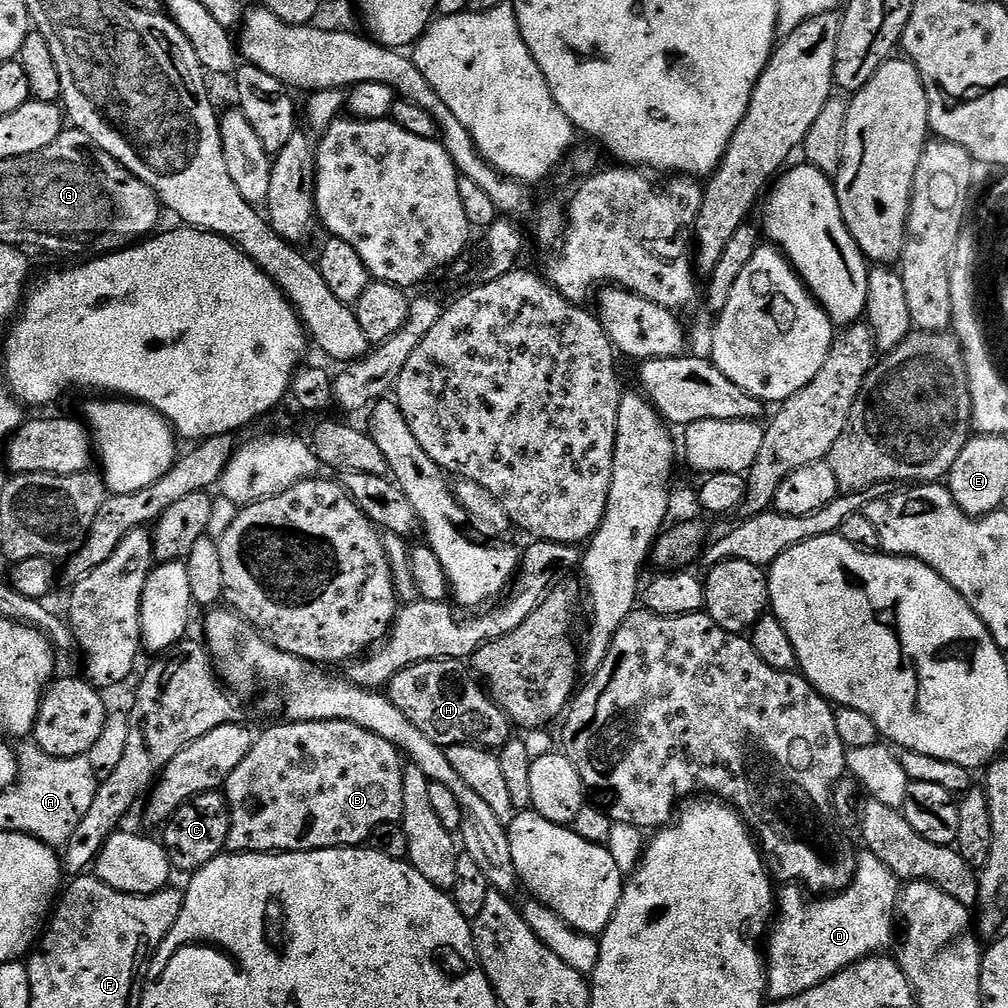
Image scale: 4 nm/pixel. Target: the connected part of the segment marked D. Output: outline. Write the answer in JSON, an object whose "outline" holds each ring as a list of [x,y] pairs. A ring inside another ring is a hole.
{"outline":[[[867,850],[859,853],[852,884],[839,894],[809,898],[799,886],[784,886],[781,892],[779,889],[778,915],[766,940],[767,995],[776,1002],[789,1000],[851,964],[883,953],[892,940],[892,919],[897,916],[896,876]]]}

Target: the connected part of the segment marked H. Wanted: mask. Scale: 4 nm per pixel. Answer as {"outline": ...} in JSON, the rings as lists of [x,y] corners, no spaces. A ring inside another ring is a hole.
{"outline":[[[427,660],[398,670],[386,685],[386,695],[430,742],[447,750],[455,744],[502,749],[514,736],[508,715],[492,701],[483,683],[459,660]]]}

